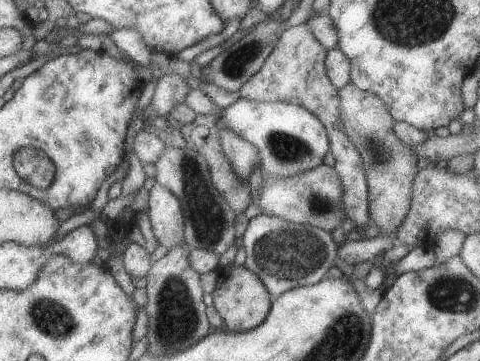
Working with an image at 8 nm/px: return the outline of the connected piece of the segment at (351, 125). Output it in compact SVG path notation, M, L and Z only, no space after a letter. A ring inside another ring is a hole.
M351 81L343 89L338 90L338 94L340 95L340 110L343 127L345 127L344 132L353 141L355 147L357 147L365 168L370 197L370 219L373 224L379 227L380 233L385 235L397 233L412 202L412 187L418 172L417 161L419 158L410 145L403 143L394 134L392 128L394 122L393 116L389 113L387 106L380 97L360 90Z

